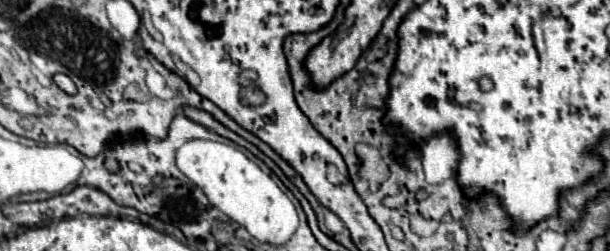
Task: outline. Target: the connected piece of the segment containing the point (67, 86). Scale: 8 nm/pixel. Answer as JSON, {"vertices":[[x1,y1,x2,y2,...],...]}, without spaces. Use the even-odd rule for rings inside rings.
{"vertices":[[56,74,56,76,54,76,54,82,56,82,56,86,58,86,60,90,64,90,66,94,76,94,76,86,74,86,74,82,72,82,66,74]]}

